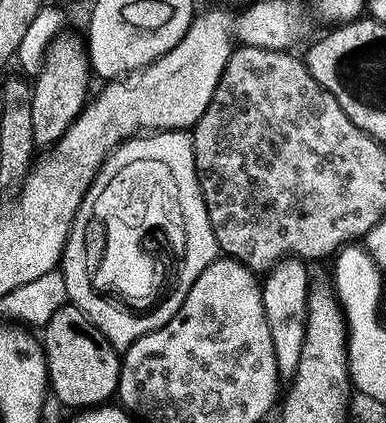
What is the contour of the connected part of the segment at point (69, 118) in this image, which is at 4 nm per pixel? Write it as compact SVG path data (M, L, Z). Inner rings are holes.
M61 33L56 36L55 39L52 40L48 45L48 51L45 53L44 58L42 60L42 68L44 67L44 71L40 71L36 75L36 83L33 82L31 84L32 88L32 108L30 109L30 118L32 118L32 122L34 124L34 141L36 142L37 148L40 149L48 149L51 148L57 141L66 133L66 129L70 129L70 125L74 120L80 116L81 111L84 110L86 104L90 99L90 91L88 95L88 75L90 76L90 64L88 62L88 49L83 38L75 39L72 35L67 35L67 33Z

